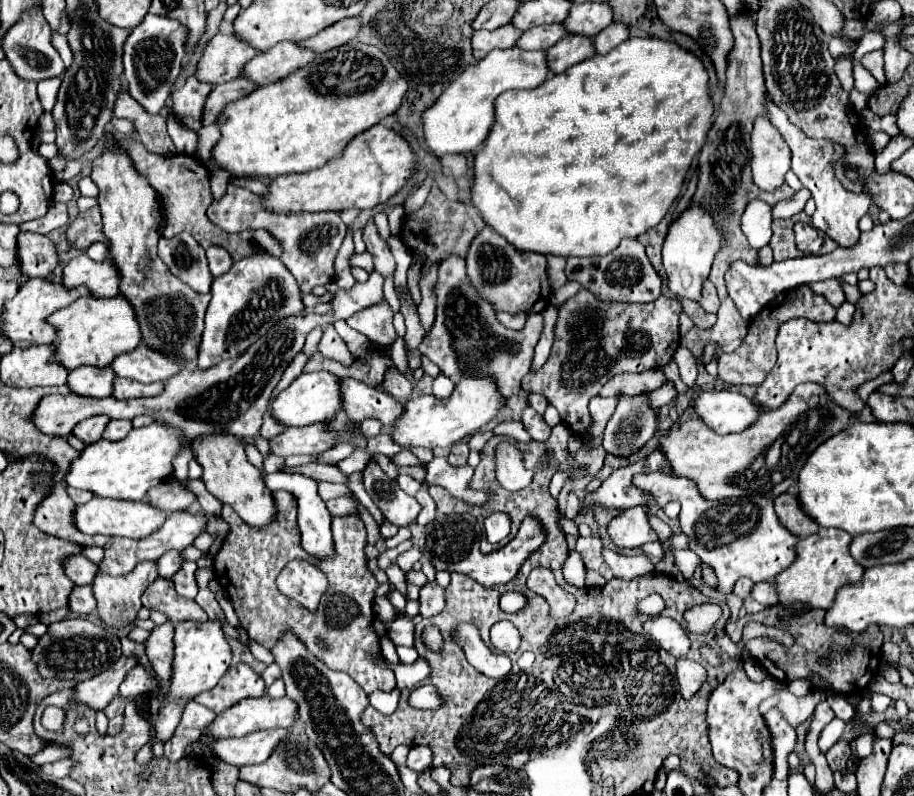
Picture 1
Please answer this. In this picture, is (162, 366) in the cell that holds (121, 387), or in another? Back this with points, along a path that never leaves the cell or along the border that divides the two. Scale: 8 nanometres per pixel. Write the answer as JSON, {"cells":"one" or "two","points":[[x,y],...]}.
{"cells":"two","points":[[116,377],[131,379],[132,381],[142,383],[164,383]]}

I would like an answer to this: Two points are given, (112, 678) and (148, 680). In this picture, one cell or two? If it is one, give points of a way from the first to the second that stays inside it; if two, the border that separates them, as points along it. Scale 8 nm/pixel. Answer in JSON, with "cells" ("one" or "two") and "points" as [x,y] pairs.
{"cells":"two","points":[[118,695],[119,686],[121,685],[121,682],[123,682],[123,680],[125,679],[127,672],[138,665]]}

